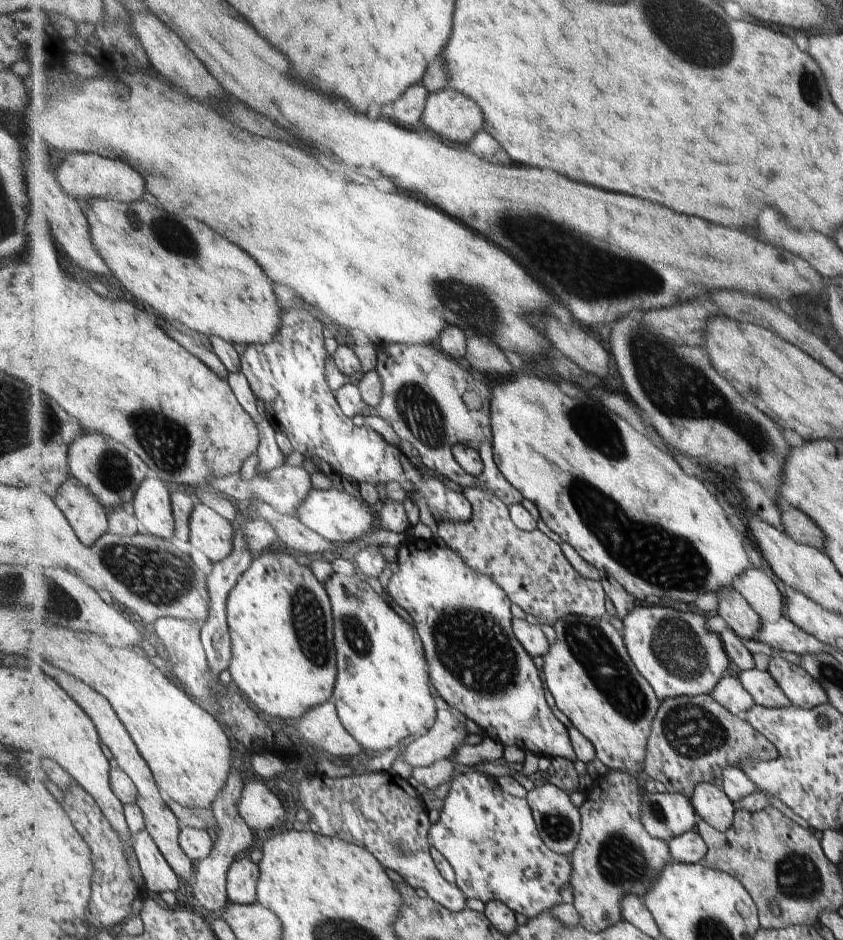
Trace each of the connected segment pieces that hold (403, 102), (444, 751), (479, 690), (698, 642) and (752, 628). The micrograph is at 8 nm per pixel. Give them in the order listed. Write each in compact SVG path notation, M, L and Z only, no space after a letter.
M423 83L410 86L407 92L389 107L387 114L391 114L401 126L417 126L422 120L430 94Z
M449 708L438 709L438 717L436 722L428 730L427 734L416 736L412 743L409 744L405 750L404 760L414 767L426 767L442 761L445 759L454 758L456 752L467 742L467 736L472 732L468 733L465 730L465 725L469 723L463 723Z
M411 537L406 539L398 547L397 555L397 564L399 565L400 572L391 576L389 583L387 584L387 590L389 590L389 594L392 595L397 604L409 614L409 619L418 630L418 633L424 642L428 661L430 662L432 684L442 700L444 700L447 705L456 708L465 715L469 723L473 723L475 726L483 728L485 735L489 735L491 738L503 742L505 745L515 744L518 748L521 748L521 750L529 750L529 752L532 752L537 756L547 755L551 758L552 756L557 755L563 756L575 764L577 753L575 752L574 744L571 742L569 731L567 730L567 727L563 725L563 722L557 720L557 716L553 714L553 710L551 710L549 704L547 704L547 700L545 700L547 694L545 694L545 686L543 686L541 674L539 674L539 670L537 670L537 666L535 666L535 662L533 662L533 657L525 650L523 643L515 634L514 617L513 612L511 612L511 606L513 606L514 602L511 600L510 595L507 594L507 591L491 577L480 573L478 570L472 569L465 562L462 555L456 553L456 550L447 544L438 546L433 540Z
M639 606L637 608L633 608L633 610L623 620L623 636L629 654L631 655L633 662L637 665L639 672L641 672L641 674L643 674L643 676L645 676L645 678L647 678L651 683L651 686L654 687L661 700L683 695L711 695L714 688L719 684L719 681L725 676L725 674L727 674L726 670L731 666L732 660L730 659L730 655L727 654L721 634L711 631L707 625L707 619L708 617L704 614L693 613L690 607L688 607L686 611L683 611L682 608L665 608L665 606Z
M726 588L717 595L718 614L741 638L757 639L762 631L762 618L755 612L749 601L735 588Z

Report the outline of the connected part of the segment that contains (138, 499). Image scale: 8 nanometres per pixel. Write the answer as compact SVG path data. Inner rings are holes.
M156 474L147 476L134 496L134 514L144 528L164 539L176 534L176 520L172 509L172 488Z

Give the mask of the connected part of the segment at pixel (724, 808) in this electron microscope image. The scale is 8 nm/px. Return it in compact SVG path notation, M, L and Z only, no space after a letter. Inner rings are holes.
M713 783L697 785L691 800L702 820L721 832L731 828L735 818L736 804L722 786Z

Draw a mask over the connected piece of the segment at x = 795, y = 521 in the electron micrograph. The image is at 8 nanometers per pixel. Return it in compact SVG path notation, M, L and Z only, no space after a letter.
M785 507L782 515L786 531L795 542L823 550L826 534L811 516L801 509L790 507Z

